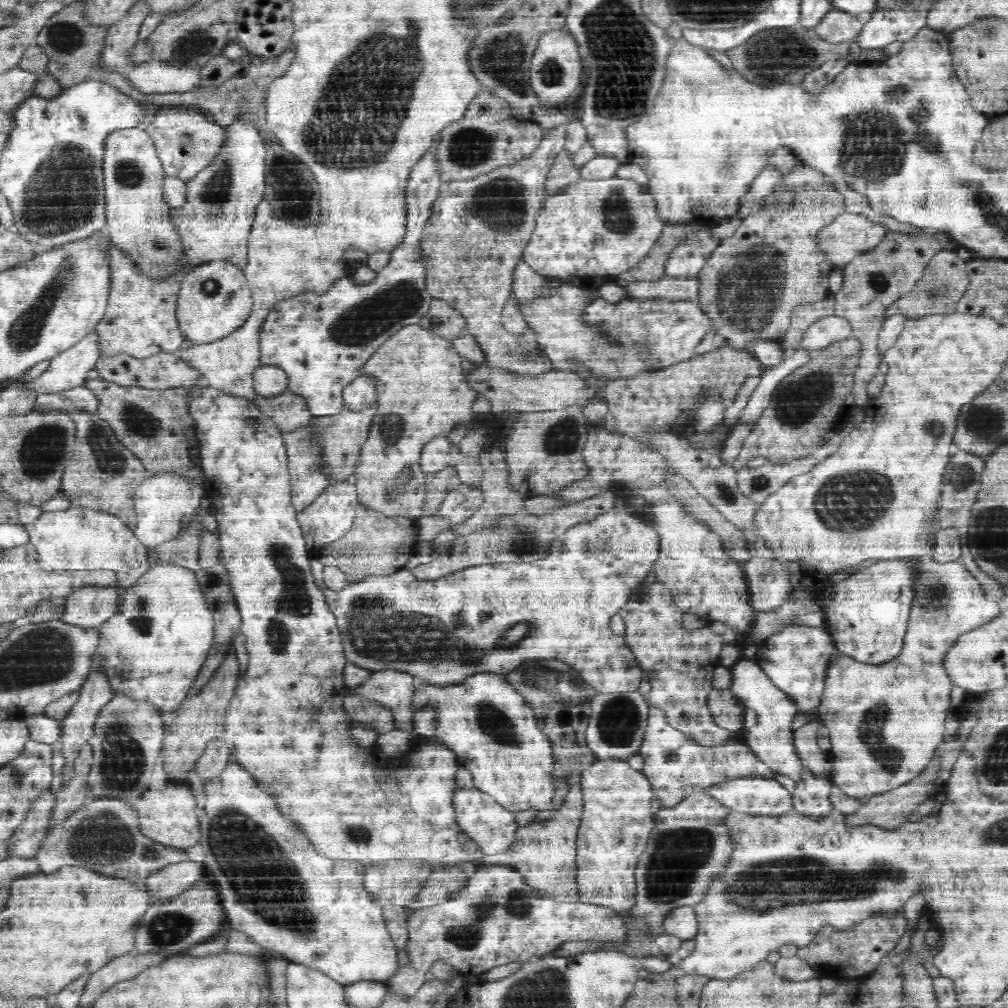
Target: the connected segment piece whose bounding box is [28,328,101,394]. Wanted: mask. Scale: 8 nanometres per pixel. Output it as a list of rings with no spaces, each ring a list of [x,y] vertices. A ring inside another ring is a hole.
[[[95,328],[74,346],[58,352],[50,360],[45,372],[28,385],[39,394],[60,392],[84,385],[87,372],[94,369],[100,354],[100,330]]]

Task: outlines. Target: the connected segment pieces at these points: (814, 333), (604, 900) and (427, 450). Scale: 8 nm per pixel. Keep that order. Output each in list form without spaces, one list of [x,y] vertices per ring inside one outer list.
[[[825,316],[818,319],[806,332],[801,346],[807,346],[811,350],[821,350],[836,341],[851,337],[852,326],[850,321],[842,316]]]
[[[600,758],[586,765],[581,773],[581,789],[583,794],[583,814],[577,834],[576,850],[578,850],[578,872],[576,888],[578,901],[594,907],[623,914],[635,905],[638,880],[635,872],[640,859],[645,853],[651,832],[654,830],[655,819],[651,814],[652,789],[648,778],[642,771],[628,766],[628,761],[622,758]]]
[[[448,438],[432,439],[430,443],[424,447],[421,456],[421,469],[424,474],[432,475],[440,472],[447,466],[455,466],[466,456],[459,451],[459,447],[450,443]]]

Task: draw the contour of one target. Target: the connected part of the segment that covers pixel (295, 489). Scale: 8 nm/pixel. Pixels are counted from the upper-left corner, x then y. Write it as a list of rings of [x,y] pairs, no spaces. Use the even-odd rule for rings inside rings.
[[[311,417],[298,428],[281,432],[281,442],[284,443],[284,452],[288,459],[291,503],[297,512],[304,510],[322,492],[338,481],[335,478],[336,470],[332,469],[331,464],[327,463],[326,448],[323,448],[323,444],[326,443],[326,439],[324,439],[326,431],[324,431],[324,425],[318,425],[322,424],[322,420],[323,417]]]

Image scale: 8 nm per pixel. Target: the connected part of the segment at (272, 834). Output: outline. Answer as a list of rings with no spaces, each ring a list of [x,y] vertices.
[[[228,764],[218,776],[206,780],[204,790],[206,792],[206,802],[200,804],[206,812],[206,816],[201,820],[200,830],[202,836],[198,844],[203,848],[205,856],[205,866],[208,869],[209,875],[214,877],[218,889],[224,900],[224,910],[226,910],[228,925],[234,930],[238,930],[242,934],[246,934],[249,939],[258,943],[260,947],[266,951],[270,957],[281,957],[287,962],[303,964],[312,967],[314,970],[321,971],[329,975],[332,979],[337,980],[340,984],[348,985],[358,981],[374,981],[388,985],[396,975],[402,971],[402,964],[398,962],[398,950],[390,935],[388,929],[384,926],[382,917],[382,905],[377,904],[370,895],[364,891],[363,874],[365,867],[360,863],[348,863],[344,861],[335,861],[327,858],[322,858],[316,849],[310,845],[308,839],[300,834],[292,823],[288,822],[282,816],[278,816],[276,812],[276,804],[272,804],[272,798],[268,794],[264,794],[265,790],[256,790],[258,786],[254,784],[254,780],[248,776],[248,772],[244,772],[238,764]]]

